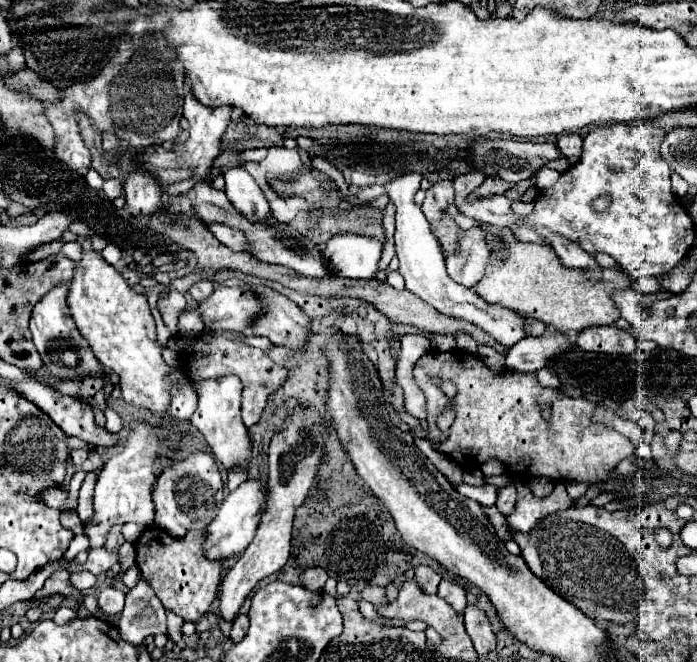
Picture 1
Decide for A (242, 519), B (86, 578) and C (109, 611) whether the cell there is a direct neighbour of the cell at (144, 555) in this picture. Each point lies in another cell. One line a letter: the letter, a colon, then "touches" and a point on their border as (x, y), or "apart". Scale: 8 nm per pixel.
A: touches (204, 552)
B: apart
C: apart

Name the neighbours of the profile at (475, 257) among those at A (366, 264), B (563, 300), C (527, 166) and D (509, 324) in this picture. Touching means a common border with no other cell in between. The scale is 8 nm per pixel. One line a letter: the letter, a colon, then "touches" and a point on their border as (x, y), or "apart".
A: apart
B: touches (485, 271)
C: apart
D: touches (451, 277)

